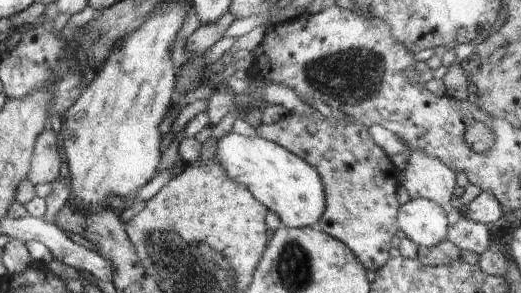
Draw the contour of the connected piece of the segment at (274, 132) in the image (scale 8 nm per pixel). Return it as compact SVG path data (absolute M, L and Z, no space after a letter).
M316 110L301 115L287 112L277 122L259 124L256 128L256 134L283 146L289 152L296 154L315 167L325 187L325 210L312 227L340 240L362 262L366 271L376 272L383 268L389 260L389 250L392 248L391 240L393 240L395 233L400 230L397 226L399 210L397 189L401 185L399 181L401 171L393 164L390 156L373 142L367 127L361 124L355 125L354 118L351 116L345 116L342 119L345 121L344 124L341 118L339 120L333 117L327 118Z

